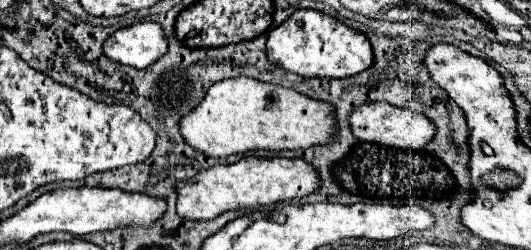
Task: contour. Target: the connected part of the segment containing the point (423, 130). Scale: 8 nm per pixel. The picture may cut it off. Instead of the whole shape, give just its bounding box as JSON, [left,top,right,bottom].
[351,102,433,150]

